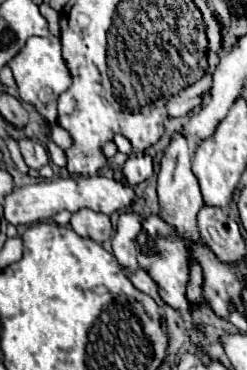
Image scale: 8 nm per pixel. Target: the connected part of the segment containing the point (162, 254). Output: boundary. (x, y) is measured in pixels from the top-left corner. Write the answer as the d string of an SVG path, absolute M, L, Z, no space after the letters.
M148 215L142 225L142 233L136 239L138 265L156 281L158 293L164 303L174 309L188 309L186 305L186 253L182 253L182 241L174 237L174 229L166 225L158 215Z

